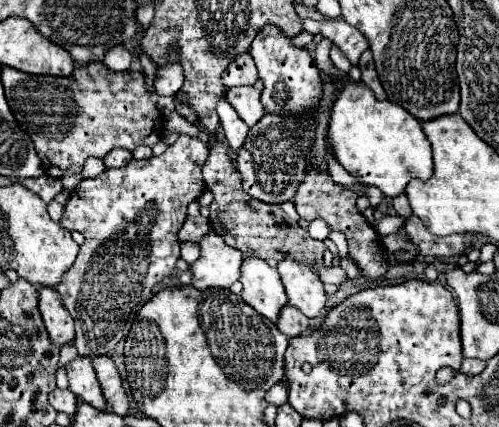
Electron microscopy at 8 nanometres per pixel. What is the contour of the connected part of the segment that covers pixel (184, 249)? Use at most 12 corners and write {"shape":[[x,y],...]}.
{"shape":[[181,242],[181,258],[193,264],[199,258],[199,244]]}

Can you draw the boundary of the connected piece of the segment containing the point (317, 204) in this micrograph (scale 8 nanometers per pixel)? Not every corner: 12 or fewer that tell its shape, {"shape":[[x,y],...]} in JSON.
{"shape":[[307,168],[293,204],[349,242],[365,276],[387,272],[387,252],[355,206],[357,194]]}

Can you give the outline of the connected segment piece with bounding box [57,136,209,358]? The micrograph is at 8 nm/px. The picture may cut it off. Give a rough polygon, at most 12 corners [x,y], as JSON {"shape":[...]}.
{"shape":[[209,148],[81,180],[57,292],[79,356],[113,354],[179,258]]}

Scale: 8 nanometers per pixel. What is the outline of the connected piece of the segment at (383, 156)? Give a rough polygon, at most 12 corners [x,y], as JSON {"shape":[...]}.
{"shape":[[351,82],[331,108],[331,156],[385,196],[433,172],[405,108]]}

